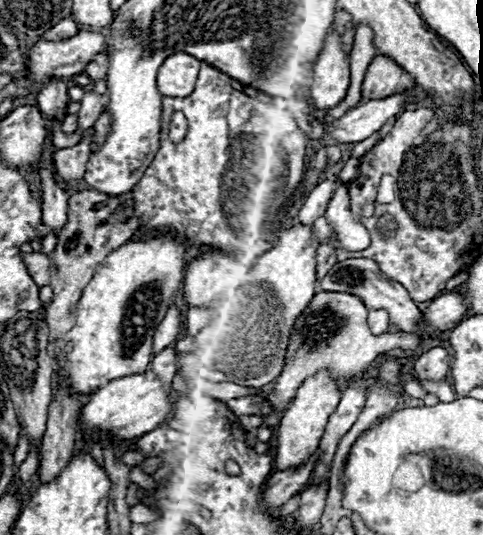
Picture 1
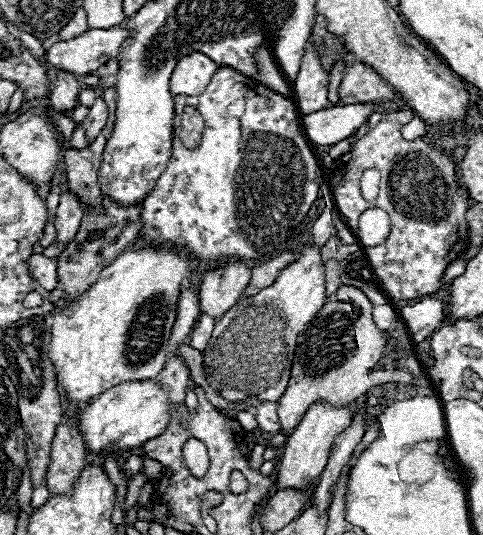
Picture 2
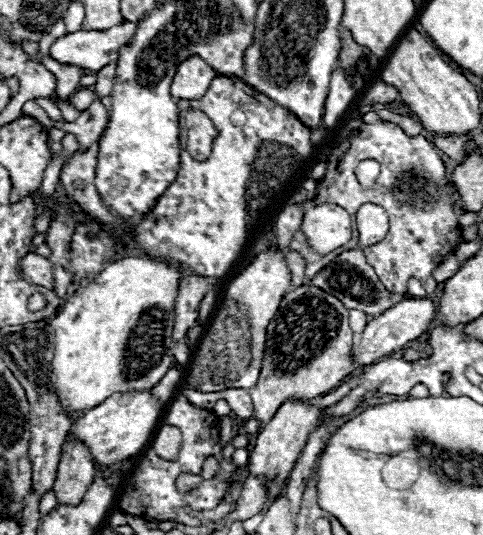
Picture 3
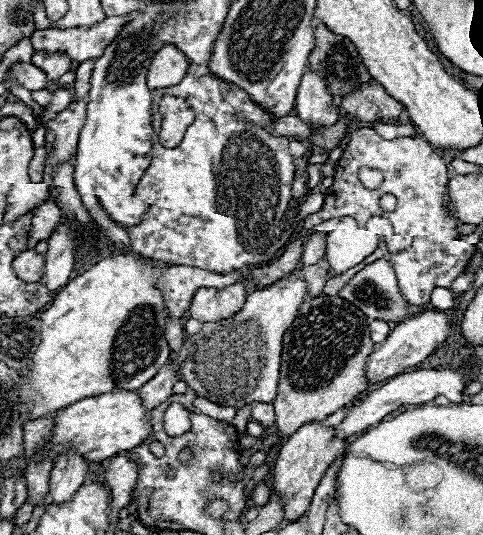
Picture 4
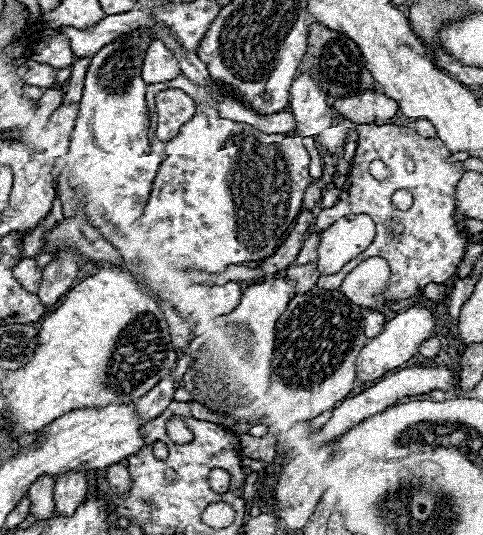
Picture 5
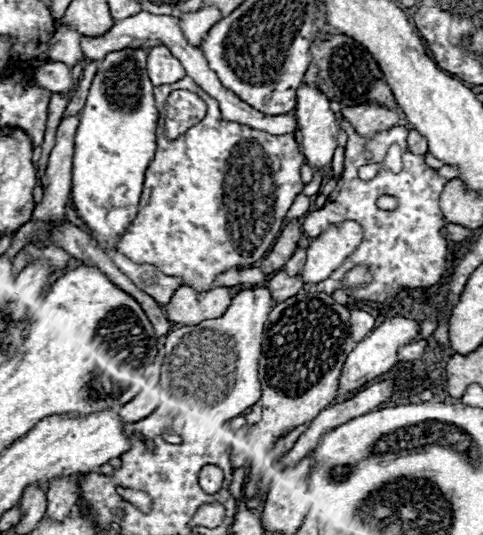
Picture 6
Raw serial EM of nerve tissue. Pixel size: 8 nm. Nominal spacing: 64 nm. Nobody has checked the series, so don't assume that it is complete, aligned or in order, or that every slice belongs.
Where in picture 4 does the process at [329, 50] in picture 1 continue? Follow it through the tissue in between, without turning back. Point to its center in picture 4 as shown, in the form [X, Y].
[314, 106]

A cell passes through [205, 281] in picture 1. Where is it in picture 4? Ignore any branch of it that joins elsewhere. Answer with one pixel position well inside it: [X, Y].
[209, 305]

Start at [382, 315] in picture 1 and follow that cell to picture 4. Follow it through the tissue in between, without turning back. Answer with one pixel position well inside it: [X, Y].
[381, 330]

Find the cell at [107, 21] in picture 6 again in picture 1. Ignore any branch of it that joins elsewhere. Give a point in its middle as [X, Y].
[91, 6]

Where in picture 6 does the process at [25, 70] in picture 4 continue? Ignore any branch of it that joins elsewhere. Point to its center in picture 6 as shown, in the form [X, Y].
[57, 76]

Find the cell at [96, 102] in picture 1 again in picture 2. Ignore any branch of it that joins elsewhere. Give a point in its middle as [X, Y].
[97, 121]

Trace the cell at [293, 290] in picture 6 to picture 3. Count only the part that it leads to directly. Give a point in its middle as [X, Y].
[295, 260]

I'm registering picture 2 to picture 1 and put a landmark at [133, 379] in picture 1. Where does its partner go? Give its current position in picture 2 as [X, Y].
[146, 379]

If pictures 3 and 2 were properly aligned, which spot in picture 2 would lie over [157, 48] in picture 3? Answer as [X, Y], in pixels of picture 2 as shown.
[158, 46]

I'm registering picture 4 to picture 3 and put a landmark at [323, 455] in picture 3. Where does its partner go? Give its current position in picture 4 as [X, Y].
[348, 466]

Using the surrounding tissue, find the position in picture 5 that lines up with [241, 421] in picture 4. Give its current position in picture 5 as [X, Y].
[245, 425]

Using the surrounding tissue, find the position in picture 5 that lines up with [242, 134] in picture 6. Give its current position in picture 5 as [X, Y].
[235, 132]

